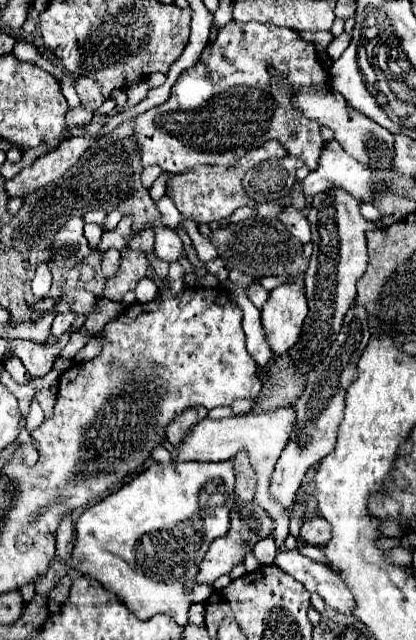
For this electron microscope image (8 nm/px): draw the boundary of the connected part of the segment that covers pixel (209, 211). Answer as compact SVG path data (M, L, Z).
M273 139L267 141L261 147L249 149L233 167L207 167L207 165L199 165L193 167L191 171L179 173L179 175L171 175L171 179L167 181L167 197L175 203L175 207L179 209L179 213L185 219L193 219L195 223L211 223L211 221L221 221L225 217L229 217L235 209L243 207L243 205L257 205L257 201L253 201L247 191L241 185L241 179L245 177L245 173L255 165L261 163L265 159L271 157L285 157L285 147Z

